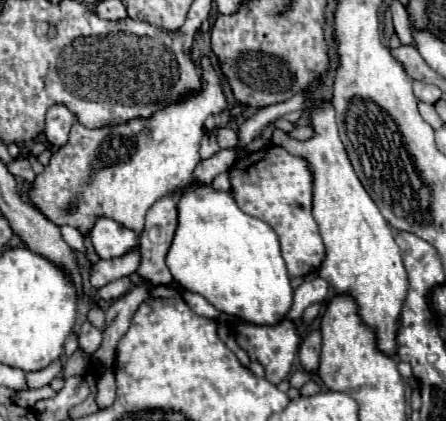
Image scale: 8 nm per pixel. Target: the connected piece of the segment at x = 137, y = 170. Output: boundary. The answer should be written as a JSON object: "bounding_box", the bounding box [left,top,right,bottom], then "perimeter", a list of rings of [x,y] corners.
{"bounding_box":[28,59,228,235],"perimeter":[[[202,59],[202,81],[206,85],[198,95],[190,95],[190,99],[186,99],[186,103],[180,103],[178,107],[166,107],[166,111],[158,111],[154,119],[132,119],[130,123],[102,129],[86,129],[80,123],[74,123],[68,143],[60,149],[60,153],[52,155],[50,163],[44,167],[44,173],[36,175],[32,189],[28,191],[34,207],[42,211],[44,217],[48,217],[54,225],[70,225],[82,235],[88,235],[96,219],[100,217],[114,219],[122,227],[132,229],[140,235],[146,211],[162,197],[180,191],[182,187],[186,187],[186,183],[190,183],[192,173],[200,163],[200,141],[206,135],[204,119],[228,107],[218,73],[208,59]]]}

